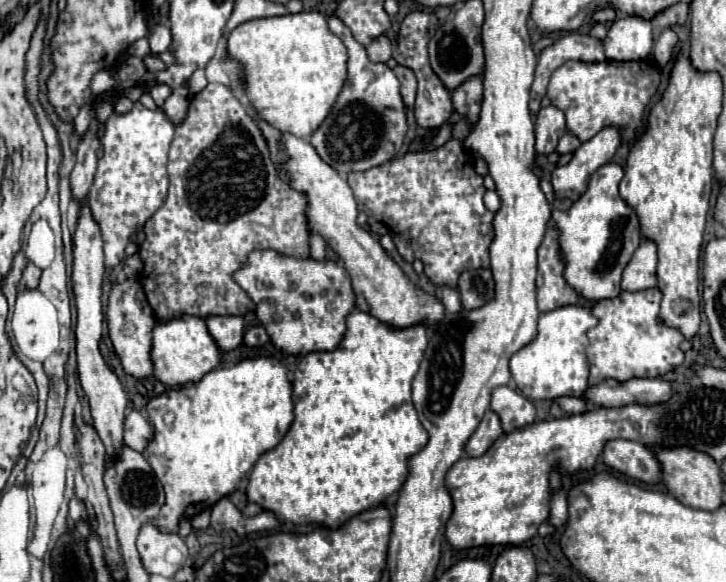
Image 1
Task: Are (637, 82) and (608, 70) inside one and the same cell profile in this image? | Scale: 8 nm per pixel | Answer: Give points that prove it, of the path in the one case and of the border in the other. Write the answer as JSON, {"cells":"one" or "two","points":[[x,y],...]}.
{"cells":"one","points":[[623,73]]}

